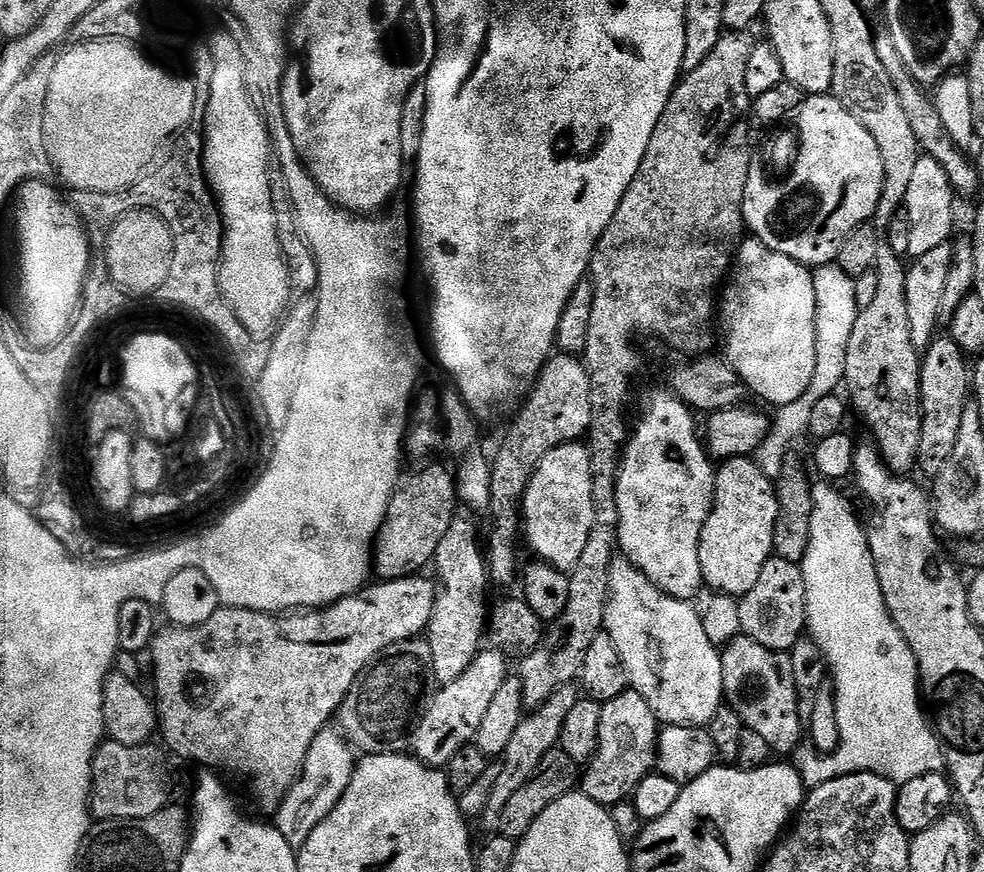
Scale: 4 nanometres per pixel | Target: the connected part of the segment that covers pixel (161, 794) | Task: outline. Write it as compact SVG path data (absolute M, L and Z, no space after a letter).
M105 739L92 759L92 794L89 796L91 817L102 820L146 818L164 809L171 801L172 770L167 753L155 743L125 746Z

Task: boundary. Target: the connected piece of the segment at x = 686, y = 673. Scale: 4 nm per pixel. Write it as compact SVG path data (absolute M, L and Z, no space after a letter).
M618 558L612 564L610 578L610 594L604 615L604 631L618 646L618 654L622 654L622 662L626 666L629 685L650 706L657 721L665 725L695 724L707 726L711 724L714 714L725 703L724 683L722 682L721 649L706 638L706 630L702 630L701 613L692 609L687 600L679 600L667 596L646 574L642 574L630 561Z

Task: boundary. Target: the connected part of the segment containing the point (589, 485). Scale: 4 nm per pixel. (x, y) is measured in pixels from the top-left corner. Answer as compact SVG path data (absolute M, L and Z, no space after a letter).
M580 442L550 450L536 467L522 501L522 532L525 537L528 535L529 546L543 563L571 570L590 538L595 513L591 451Z

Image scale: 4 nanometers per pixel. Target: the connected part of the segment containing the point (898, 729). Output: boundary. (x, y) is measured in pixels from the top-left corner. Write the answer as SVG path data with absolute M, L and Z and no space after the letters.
M832 482L813 483L814 510L810 518L810 546L804 555L802 567L806 582L806 632L828 661L831 679L834 682L836 679L834 695L840 744L834 751L821 756L811 756L806 752L794 757L804 770L800 776L809 789L851 772L873 772L887 776L893 784L899 786L910 782L912 775L921 776L943 769L944 750L922 707L922 685L916 655L898 630L882 596L876 559L868 545L865 525L852 513L851 502L836 488L839 487Z

